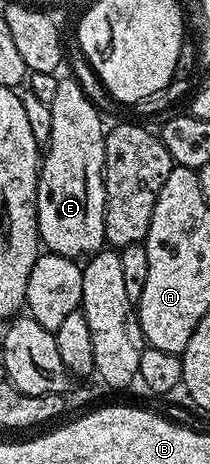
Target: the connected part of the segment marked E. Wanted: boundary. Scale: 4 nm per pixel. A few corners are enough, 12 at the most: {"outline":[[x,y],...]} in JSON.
{"outline":[[59,77],[35,214],[44,250],[105,245],[105,124]]}

